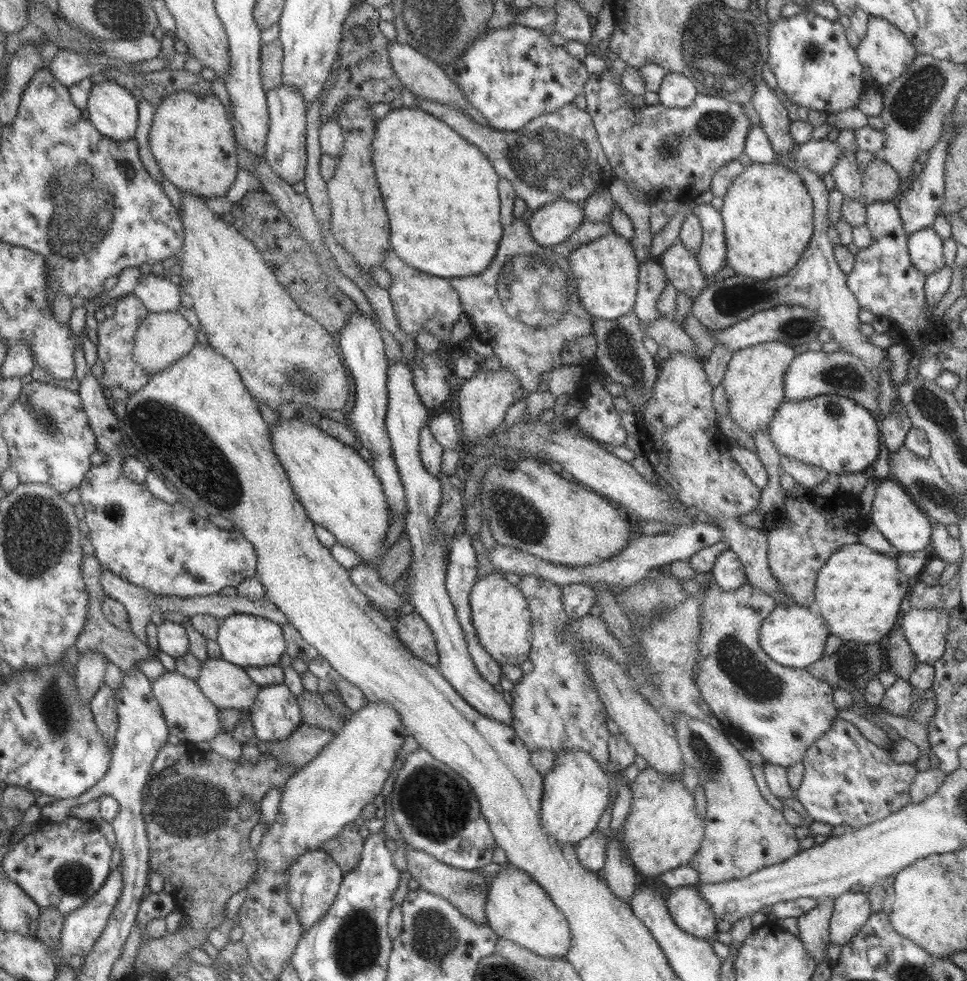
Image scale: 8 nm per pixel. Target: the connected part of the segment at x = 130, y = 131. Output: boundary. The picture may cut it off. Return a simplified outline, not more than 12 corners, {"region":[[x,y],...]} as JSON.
{"region":[[109,78],[92,84],[87,122],[133,139],[138,100]]}

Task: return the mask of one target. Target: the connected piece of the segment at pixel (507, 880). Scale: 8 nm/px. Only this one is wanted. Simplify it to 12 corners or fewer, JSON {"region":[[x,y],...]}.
{"region":[[516,866],[491,876],[483,913],[498,938],[565,958],[571,935]]}

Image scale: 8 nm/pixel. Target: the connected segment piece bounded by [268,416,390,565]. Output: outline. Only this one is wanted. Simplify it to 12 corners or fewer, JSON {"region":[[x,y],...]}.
{"region":[[296,416],[268,429],[312,524],[361,563],[390,510],[353,447]]}

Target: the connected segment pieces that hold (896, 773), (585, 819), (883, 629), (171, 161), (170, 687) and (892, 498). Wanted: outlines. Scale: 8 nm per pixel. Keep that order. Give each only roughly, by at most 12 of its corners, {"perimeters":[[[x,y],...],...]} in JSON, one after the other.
{"perimeters":[[[835,718],[807,747],[795,798],[863,828],[909,804],[914,764]],[[584,750],[554,754],[540,823],[558,845],[595,830],[606,771]],[[843,545],[813,608],[842,641],[882,642],[910,590],[892,557]],[[213,94],[155,106],[150,153],[174,187],[225,197],[238,166]],[[194,680],[150,682],[168,733],[193,745],[223,732]],[[891,478],[875,485],[875,526],[899,553],[927,550],[934,524]]]}

